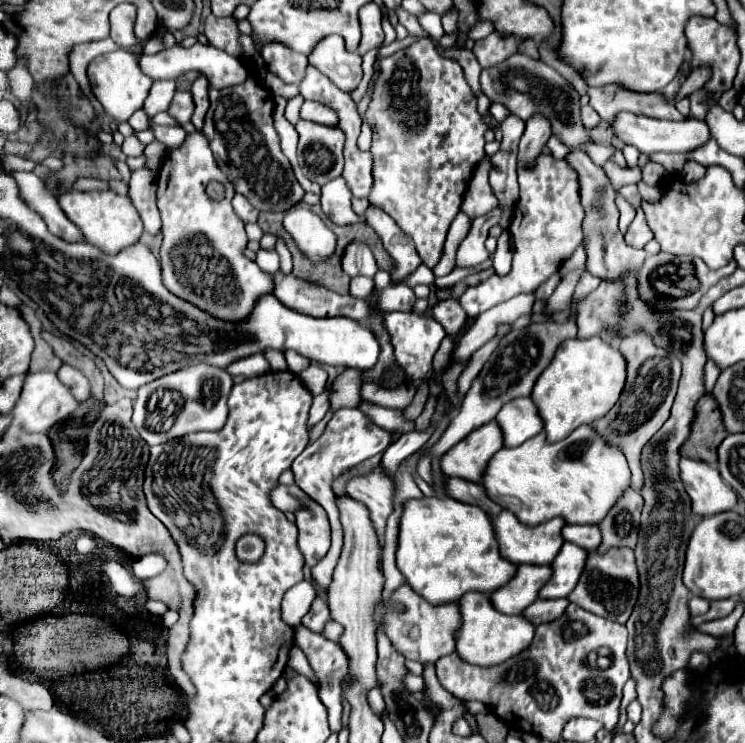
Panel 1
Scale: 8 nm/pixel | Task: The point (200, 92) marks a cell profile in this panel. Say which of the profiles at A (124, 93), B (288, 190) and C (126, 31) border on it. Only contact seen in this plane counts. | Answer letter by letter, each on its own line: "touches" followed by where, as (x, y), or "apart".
A: apart
B: touches (207, 109)
C: apart

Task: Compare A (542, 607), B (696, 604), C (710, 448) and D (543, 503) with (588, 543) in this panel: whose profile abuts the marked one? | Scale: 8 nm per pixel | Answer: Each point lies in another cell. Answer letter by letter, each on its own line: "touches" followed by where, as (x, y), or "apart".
A: apart
B: apart
C: apart
D: touches (581, 523)

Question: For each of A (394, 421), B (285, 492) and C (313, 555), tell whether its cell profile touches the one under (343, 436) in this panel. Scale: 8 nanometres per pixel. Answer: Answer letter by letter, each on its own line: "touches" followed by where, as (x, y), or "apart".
A: touches (372, 421)
B: touches (303, 490)
C: touches (330, 529)

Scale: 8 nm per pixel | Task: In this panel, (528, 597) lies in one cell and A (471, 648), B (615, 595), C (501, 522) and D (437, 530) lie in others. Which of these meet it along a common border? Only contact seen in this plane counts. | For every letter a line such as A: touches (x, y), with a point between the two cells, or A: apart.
A: touches (498, 610)
B: apart
C: touches (533, 564)
D: touches (506, 582)

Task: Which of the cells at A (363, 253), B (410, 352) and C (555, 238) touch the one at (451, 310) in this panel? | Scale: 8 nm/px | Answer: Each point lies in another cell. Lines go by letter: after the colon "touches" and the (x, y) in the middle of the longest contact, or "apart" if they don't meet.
A: apart
B: touches (441, 324)
C: touches (461, 308)

